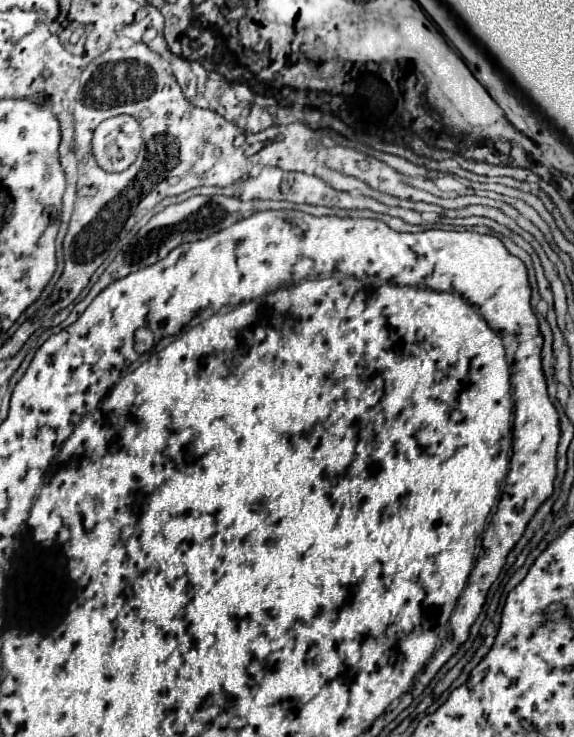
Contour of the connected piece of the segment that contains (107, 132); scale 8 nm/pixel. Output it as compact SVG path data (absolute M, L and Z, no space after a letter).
M118 115L102 121L94 131L92 153L104 171L124 171L142 147L142 127L130 115Z

